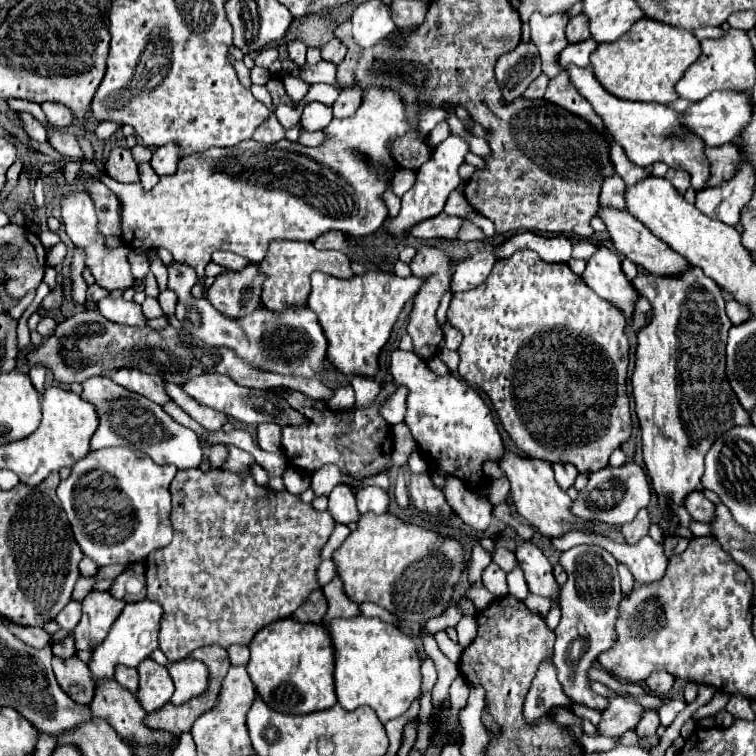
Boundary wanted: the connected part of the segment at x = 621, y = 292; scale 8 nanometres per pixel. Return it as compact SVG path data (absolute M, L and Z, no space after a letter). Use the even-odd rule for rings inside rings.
M600 246L598 252L588 260L582 280L614 308L618 308L626 318L634 316L634 306L638 292L632 282L622 272L622 260L616 252Z

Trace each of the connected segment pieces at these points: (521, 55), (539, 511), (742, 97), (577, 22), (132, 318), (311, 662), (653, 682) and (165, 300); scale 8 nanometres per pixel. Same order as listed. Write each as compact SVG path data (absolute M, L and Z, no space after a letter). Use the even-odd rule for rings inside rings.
M520 42L512 52L502 54L494 68L496 82L508 102L524 94L528 84L540 76L540 72L540 54L534 42Z
M506 452L500 466L510 480L510 486L512 486L510 496L512 496L512 502L514 502L518 514L524 516L538 530L538 534L542 534L546 538L560 538L560 536L574 532L574 530L582 530L582 528L592 530L592 526L594 526L592 520L576 518L570 512L572 498L556 484L550 464L544 464L542 460L528 460L518 454Z
M716 90L704 100L696 102L682 114L682 122L692 128L708 146L722 146L740 138L744 128L752 120L752 102L748 92L734 92L734 90Z
M584 14L574 16L574 18L568 22L566 36L568 36L568 42L580 42L580 40L586 40L586 38L590 36L590 30L588 30L588 18L586 18Z
M106 296L98 302L100 312L118 324L126 324L126 326L146 326L144 324L144 314L142 314L142 306L134 304L134 302L126 302L124 298L112 298Z
M294 618L276 620L276 624L268 624L268 628L262 628L252 644L250 644L250 662L248 662L248 674L252 682L256 684L258 694L264 698L264 702L282 714L310 714L318 710L328 710L336 704L334 694L334 650L332 640L328 634L328 628L322 624L302 624Z
M652 672L646 680L644 680L646 688L650 694L656 694L656 696L664 696L670 692L672 684L674 684L674 676L668 674L668 672Z
M162 290L160 296L158 296L158 302L160 302L160 308L164 310L164 314L172 314L174 312L174 306L176 306L176 294L172 294L170 290Z

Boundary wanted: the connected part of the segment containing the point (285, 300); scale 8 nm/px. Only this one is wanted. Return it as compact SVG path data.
M274 240L268 248L268 256L260 262L260 272L266 276L262 284L262 306L272 312L282 312L284 308L294 308L294 306L306 306L310 296L310 274L316 270L346 280L354 276L350 260L342 252L316 250L312 242Z

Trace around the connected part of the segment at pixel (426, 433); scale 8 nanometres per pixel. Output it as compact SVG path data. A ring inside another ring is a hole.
M394 350L390 358L390 372L396 384L406 386L410 390L406 400L408 412L404 422L410 428L418 450L436 468L432 472L434 486L438 490L444 490L444 478L450 474L460 478L472 492L484 488L486 476L482 464L486 460L502 460L504 442L494 422L492 410L484 404L480 394L468 382L458 380L452 374L434 374L426 366L426 362L414 352Z

